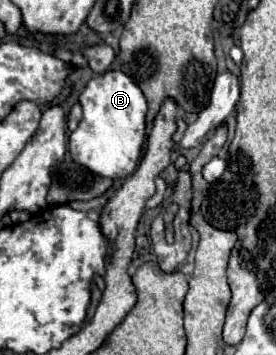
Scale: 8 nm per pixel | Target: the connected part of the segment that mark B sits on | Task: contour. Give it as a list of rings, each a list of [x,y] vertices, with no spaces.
[[[108,70],[92,78],[78,100],[82,106],[82,120],[68,138],[72,160],[104,178],[120,180],[130,176],[140,162],[144,146],[146,100],[142,90],[122,70]]]

